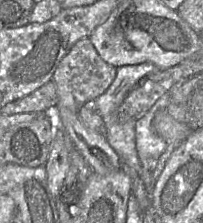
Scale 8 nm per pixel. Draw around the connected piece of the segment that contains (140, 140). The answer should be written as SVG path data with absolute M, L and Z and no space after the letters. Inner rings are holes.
M169 94L162 95L147 111L147 114L143 118L140 117L141 120L135 123L135 143L138 157L142 168L151 172L167 148L167 143L154 131L152 121L158 111L165 109Z

